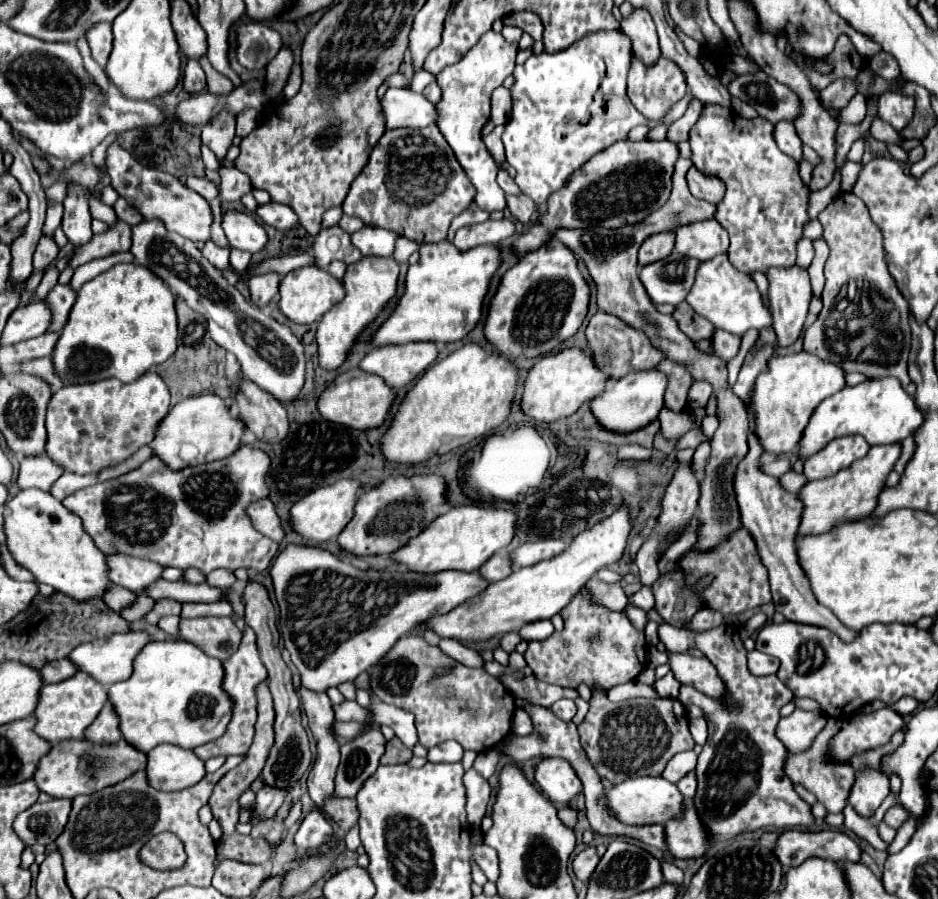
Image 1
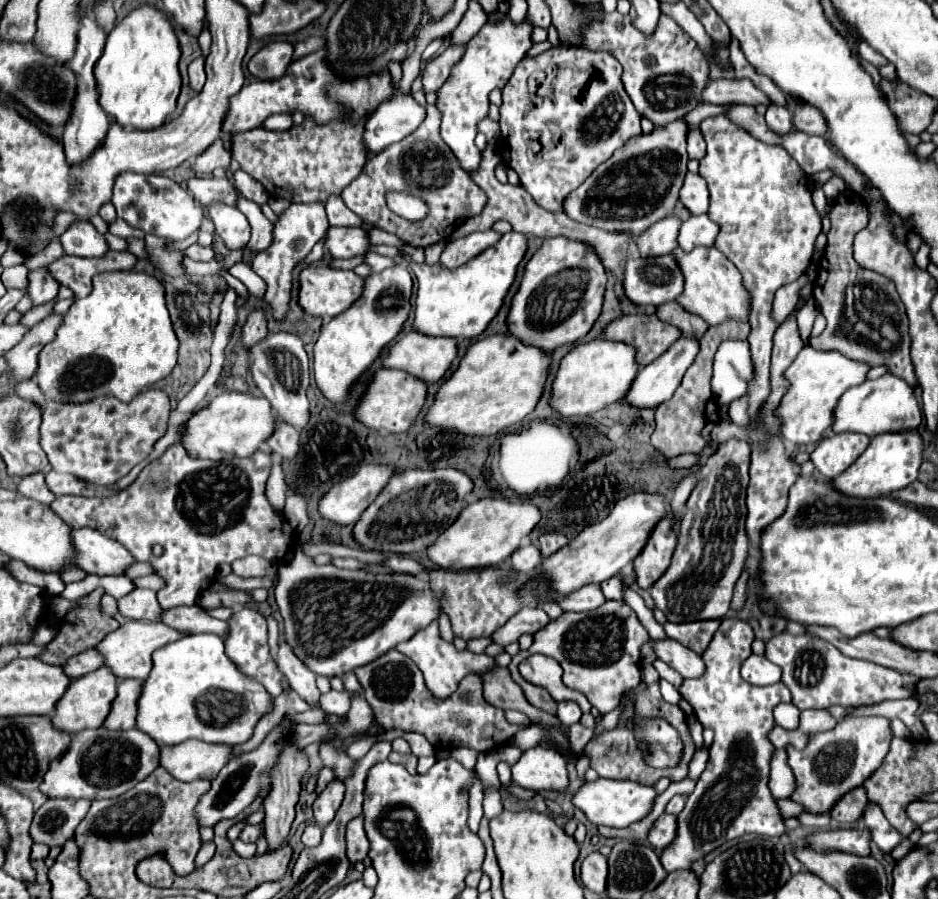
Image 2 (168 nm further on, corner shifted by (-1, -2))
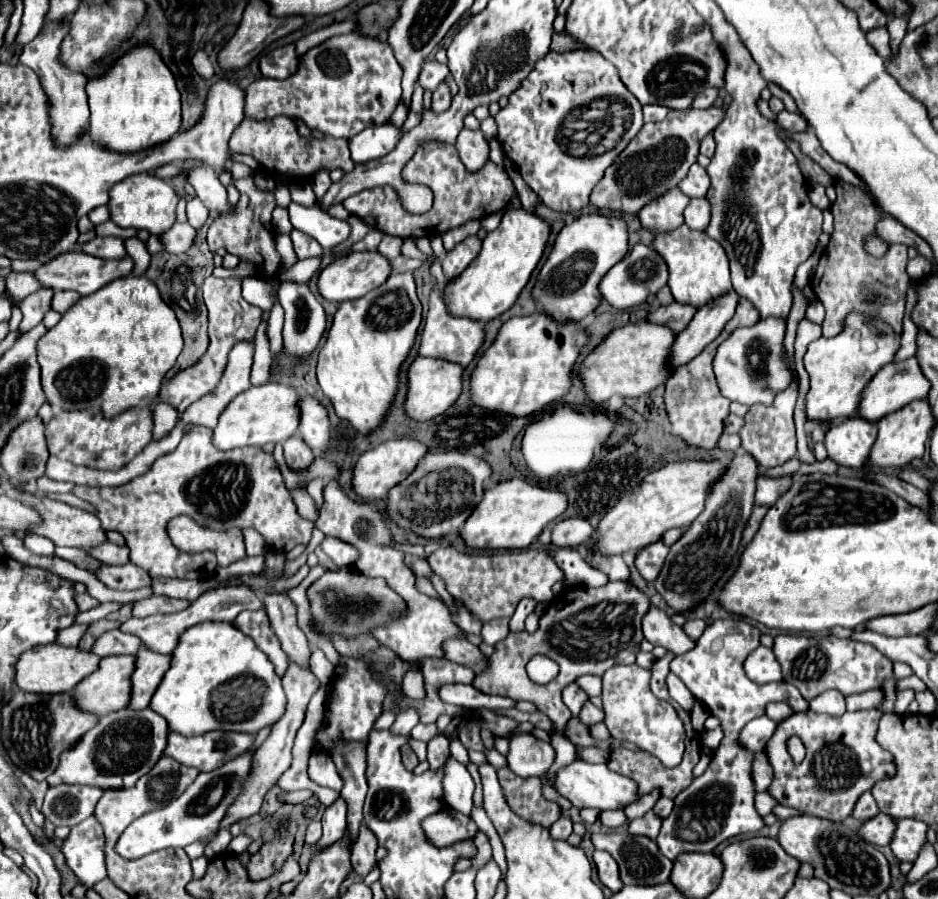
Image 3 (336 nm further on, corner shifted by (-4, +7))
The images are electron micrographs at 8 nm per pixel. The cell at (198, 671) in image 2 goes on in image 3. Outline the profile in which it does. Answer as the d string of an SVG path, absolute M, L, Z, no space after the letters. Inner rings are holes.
M200 623L190 627L172 653L170 669L156 689L150 707L162 715L170 731L202 735L214 729L258 733L284 715L286 699L270 659L234 623Z

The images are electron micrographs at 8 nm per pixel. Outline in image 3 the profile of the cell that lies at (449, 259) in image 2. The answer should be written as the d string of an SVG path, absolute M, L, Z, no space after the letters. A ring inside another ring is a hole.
M468 237L466 241L458 243L444 259L442 259L442 269L446 279L458 277L480 253L480 239L478 237Z

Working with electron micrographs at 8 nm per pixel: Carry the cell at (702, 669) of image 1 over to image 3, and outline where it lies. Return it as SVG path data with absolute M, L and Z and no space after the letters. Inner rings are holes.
M650 607L648 613L642 619L642 629L644 629L644 637L652 643L652 645L660 645L676 655L682 655L686 651L690 651L696 643L684 633L682 627L678 627L666 611L658 609L658 607Z

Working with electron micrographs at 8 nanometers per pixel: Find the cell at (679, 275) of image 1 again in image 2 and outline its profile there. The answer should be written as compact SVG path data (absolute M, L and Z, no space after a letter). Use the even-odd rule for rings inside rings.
M673 254L655 258L631 256L625 264L625 296L637 306L659 306L677 300L683 286L685 280Z

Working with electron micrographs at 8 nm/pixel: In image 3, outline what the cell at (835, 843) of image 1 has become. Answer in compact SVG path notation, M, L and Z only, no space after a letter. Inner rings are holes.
M878 813L876 817L872 817L870 821L866 821L860 827L860 837L872 845L878 847L886 847L892 841L892 831L896 831L894 827L894 819L890 815Z

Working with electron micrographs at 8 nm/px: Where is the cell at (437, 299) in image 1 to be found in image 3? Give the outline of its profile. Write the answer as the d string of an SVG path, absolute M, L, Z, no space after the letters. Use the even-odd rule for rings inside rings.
M506 209L498 229L484 237L480 255L466 267L460 277L446 285L448 311L452 315L478 319L482 323L508 311L540 263L550 231L550 223L540 219L536 213L526 209Z

